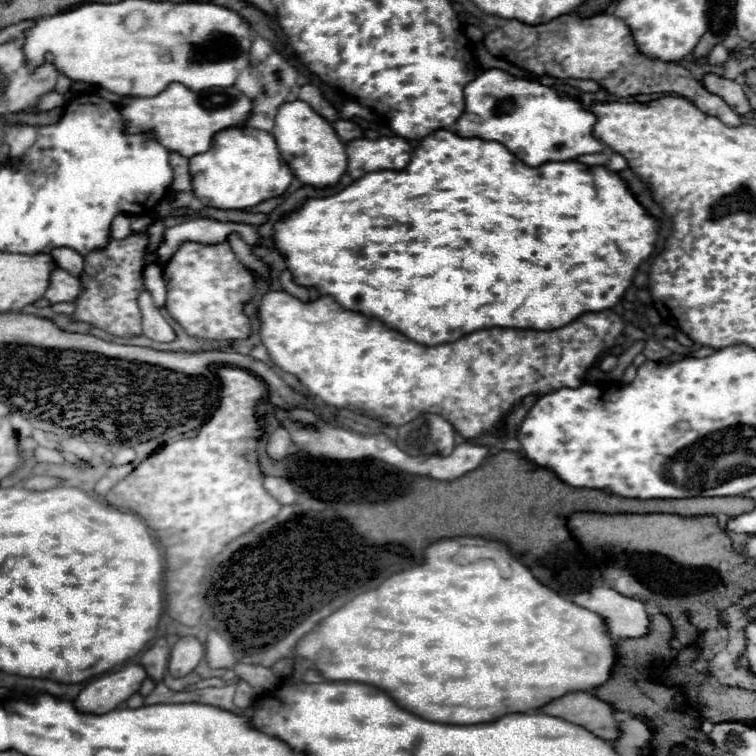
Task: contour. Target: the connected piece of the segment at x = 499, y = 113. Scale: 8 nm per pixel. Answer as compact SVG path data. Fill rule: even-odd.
M486 70L464 88L466 110L456 122L460 136L482 136L504 144L528 166L552 160L574 160L582 154L602 152L606 146L592 136L596 116L576 98L562 96L536 80L514 78L502 70Z

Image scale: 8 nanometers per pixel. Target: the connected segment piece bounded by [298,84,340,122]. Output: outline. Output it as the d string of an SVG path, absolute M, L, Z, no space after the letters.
M304 84L304 86L300 88L300 92L298 92L298 98L304 100L306 104L310 104L310 106L312 106L320 116L324 116L328 122L334 122L334 120L340 118L338 112L336 112L336 108L320 94L318 86L314 86L314 84Z

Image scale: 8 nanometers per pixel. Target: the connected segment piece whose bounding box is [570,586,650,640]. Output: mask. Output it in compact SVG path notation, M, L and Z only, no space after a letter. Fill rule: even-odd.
M608 586L590 588L574 594L570 600L598 614L610 636L616 640L622 640L622 636L642 636L642 632L648 632L650 608L640 600L622 596Z

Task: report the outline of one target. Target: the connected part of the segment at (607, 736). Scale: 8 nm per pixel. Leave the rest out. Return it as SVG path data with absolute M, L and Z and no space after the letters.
M568 692L556 700L550 700L540 712L578 724L602 740L614 740L618 736L616 712L610 704L590 696L590 692Z

